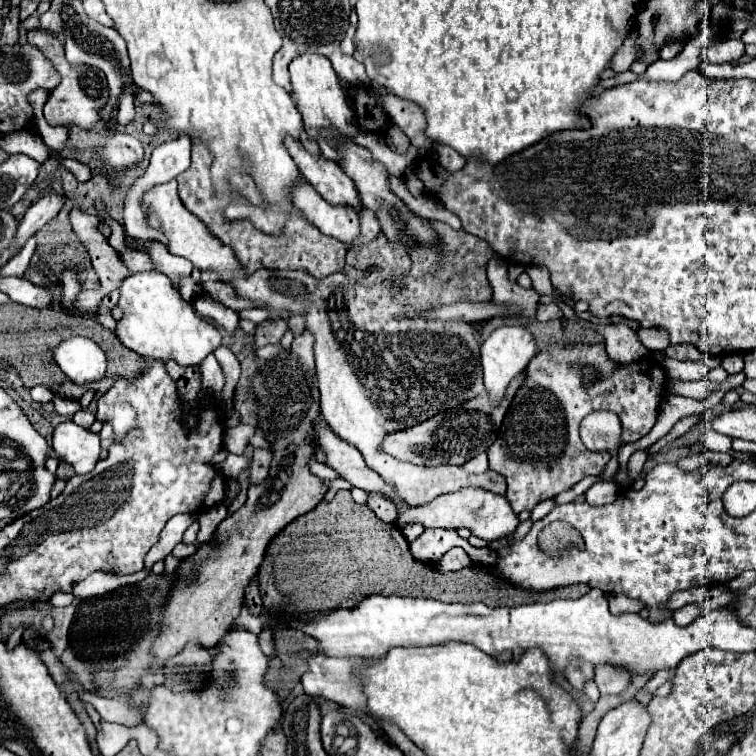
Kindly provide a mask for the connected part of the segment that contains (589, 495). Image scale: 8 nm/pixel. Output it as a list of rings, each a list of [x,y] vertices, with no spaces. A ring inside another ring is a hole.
[[[599,481],[599,483],[595,483],[595,485],[585,493],[585,499],[587,499],[587,503],[591,503],[591,505],[607,505],[607,503],[613,503],[613,501],[617,499],[617,493],[619,493],[619,485],[617,485],[617,483]]]

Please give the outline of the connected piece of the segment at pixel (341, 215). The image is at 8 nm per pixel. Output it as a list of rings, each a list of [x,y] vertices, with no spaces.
[[[307,181],[293,191],[295,207],[313,223],[323,235],[339,239],[347,249],[353,249],[353,241],[361,235],[359,213],[351,207],[331,207]]]

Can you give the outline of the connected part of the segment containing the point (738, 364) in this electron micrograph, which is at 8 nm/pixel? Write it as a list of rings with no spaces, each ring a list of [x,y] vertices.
[[[727,355],[727,357],[723,357],[721,367],[731,375],[739,373],[739,371],[743,371],[743,357],[741,355]]]

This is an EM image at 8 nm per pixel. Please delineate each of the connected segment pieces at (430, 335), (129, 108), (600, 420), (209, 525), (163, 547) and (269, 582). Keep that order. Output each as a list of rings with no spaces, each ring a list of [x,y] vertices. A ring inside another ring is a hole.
[[[169,181],[163,185],[155,185],[141,197],[141,209],[145,215],[153,215],[159,219],[161,233],[167,239],[169,253],[189,259],[199,271],[211,271],[219,275],[219,279],[229,285],[237,297],[249,299],[257,303],[259,307],[271,311],[267,321],[279,321],[283,319],[279,313],[287,311],[289,317],[303,315],[305,329],[315,337],[313,353],[315,353],[315,365],[317,365],[317,379],[319,379],[319,391],[321,391],[321,415],[325,423],[333,429],[339,439],[351,443],[359,453],[363,455],[365,463],[377,471],[385,483],[391,483],[395,487],[395,493],[399,499],[403,499],[409,507],[423,507],[431,503],[431,499],[437,499],[443,493],[459,491],[463,487],[483,487],[491,493],[503,493],[505,491],[505,479],[495,473],[487,471],[481,475],[469,475],[463,471],[463,467],[455,465],[439,465],[439,467],[421,467],[407,461],[399,461],[393,455],[387,455],[381,449],[383,439],[389,433],[403,431],[409,427],[415,427],[415,423],[423,423],[429,417],[437,415],[439,411],[447,411],[451,407],[457,407],[459,403],[465,403],[477,395],[483,393],[483,381],[481,381],[481,363],[479,363],[479,343],[475,339],[473,327],[463,321],[421,321],[421,319],[399,319],[397,315],[405,305],[413,305],[417,309],[427,307],[439,307],[457,302],[487,302],[492,299],[492,288],[486,276],[486,265],[489,257],[493,255],[493,249],[479,237],[465,233],[463,229],[455,231],[445,223],[431,221],[433,229],[439,235],[441,241],[441,253],[431,249],[411,249],[409,255],[413,259],[411,271],[401,281],[383,281],[377,285],[357,285],[353,279],[349,279],[343,273],[333,273],[323,279],[311,277],[303,269],[259,269],[255,273],[247,273],[245,267],[239,265],[235,259],[235,253],[231,247],[221,243],[207,227],[199,221],[199,217],[191,215],[187,211],[177,195],[177,181]]]
[[[125,82],[122,88],[121,102],[116,122],[121,126],[129,124],[135,116],[134,96],[130,93],[131,83]]]
[[[611,411],[589,413],[581,421],[581,441],[591,451],[607,451],[617,463],[621,447],[622,426],[619,417]]]
[[[219,503],[219,505],[211,507],[209,511],[201,513],[201,515],[197,517],[197,521],[199,521],[199,525],[201,525],[201,531],[199,531],[199,535],[197,535],[197,543],[207,541],[207,539],[213,535],[211,531],[215,531],[215,527],[217,527],[225,517],[227,517],[227,507],[225,507],[225,503]]]
[[[175,515],[173,519],[169,519],[169,523],[165,525],[165,529],[161,531],[161,539],[159,539],[157,545],[153,545],[151,551],[147,553],[147,557],[145,557],[145,567],[151,569],[155,561],[165,559],[165,557],[173,551],[173,547],[181,541],[185,529],[187,529],[193,521],[195,521],[193,515]]]
[[[337,491],[337,495],[331,501],[321,501],[313,511],[297,517],[291,521],[267,547],[267,559],[259,567],[257,573],[259,581],[259,591],[265,609],[273,611],[273,635],[275,635],[275,649],[277,653],[299,653],[301,651],[301,629],[295,629],[291,623],[301,621],[307,623],[319,615],[329,615],[335,609],[339,609],[339,603],[343,603],[343,609],[353,609],[363,601],[365,597],[371,597],[381,593],[381,595],[407,595],[407,597],[433,597],[449,603],[469,603],[469,601],[483,601],[491,607],[497,605],[523,605],[531,603],[533,599],[539,601],[551,601],[551,599],[579,599],[583,597],[589,587],[587,585],[569,585],[569,587],[557,587],[555,591],[531,591],[531,589],[521,589],[507,579],[501,579],[499,573],[491,571],[491,567],[485,565],[471,565],[459,571],[439,571],[433,565],[415,561],[409,551],[409,543],[399,531],[397,525],[393,523],[383,523],[381,519],[375,517],[375,513],[367,505],[357,505],[351,499],[351,491]],[[331,591],[335,591],[335,607],[331,607]]]

